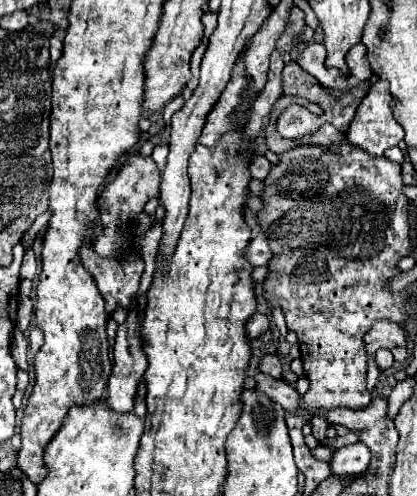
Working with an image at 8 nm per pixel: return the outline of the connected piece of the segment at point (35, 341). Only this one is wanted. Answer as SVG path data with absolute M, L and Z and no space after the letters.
M35 328L34 330L32 330L30 332L29 342L30 342L29 348L30 348L31 354L36 355L36 353L39 351L39 349L44 343L43 332L41 332L39 328Z

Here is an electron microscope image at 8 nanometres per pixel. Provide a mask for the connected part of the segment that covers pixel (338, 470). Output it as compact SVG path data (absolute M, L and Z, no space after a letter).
M363 442L343 446L331 458L331 472L333 474L359 474L369 468L371 452Z

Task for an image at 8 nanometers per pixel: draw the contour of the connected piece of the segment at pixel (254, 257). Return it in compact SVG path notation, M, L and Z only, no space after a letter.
M257 232L247 250L245 250L245 258L251 266L265 266L271 260L271 248L267 244L267 236L263 236L263 232Z

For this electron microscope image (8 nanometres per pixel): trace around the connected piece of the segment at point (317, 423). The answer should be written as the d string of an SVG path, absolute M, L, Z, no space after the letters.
M315 416L315 418L311 420L311 426L313 426L313 436L315 436L317 440L325 440L325 432L327 432L329 424L327 424L321 416Z

